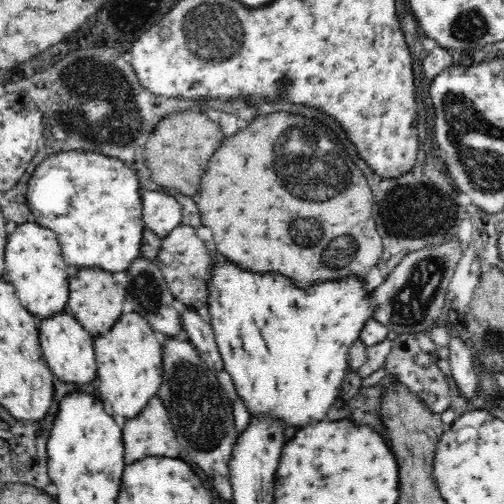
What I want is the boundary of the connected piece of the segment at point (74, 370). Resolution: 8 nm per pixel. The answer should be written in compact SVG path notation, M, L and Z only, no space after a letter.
M68 309L52 317L38 323L41 349L53 375L62 382L76 384L78 387L93 384L97 378L95 339L83 329Z

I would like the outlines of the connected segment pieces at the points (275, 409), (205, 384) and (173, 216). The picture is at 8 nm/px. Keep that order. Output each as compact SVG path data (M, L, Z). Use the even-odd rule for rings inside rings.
M220 262L214 264L214 274L212 274L210 282L208 282L208 289L210 289L210 298L208 298L208 311L210 311L211 317L210 324L212 325L215 341L224 361L225 369L232 377L237 395L244 403L251 420L271 418L277 424L281 424L281 428L284 429L304 428L304 426L310 426L312 422L324 420L324 416L328 414L330 408L334 406L334 402L341 396L342 382L344 382L344 376L349 371L347 365L349 348L359 338L359 330L363 328L363 324L367 320L372 319L370 293L362 291L362 283L363 279L354 279L352 276L352 278L344 278L344 280L338 280L338 282L320 282L320 284L316 284L312 288L298 290L283 276L256 276L250 270L246 272L246 270L242 270L235 264L220 264Z
M164 338L162 352L164 374L158 396L171 418L183 457L206 474L208 484L218 492L218 496L231 502L233 488L229 462L237 440L232 404L190 341Z
M146 192L142 194L142 214L145 228L151 230L156 237L164 240L176 228L182 225L182 206L162 192Z

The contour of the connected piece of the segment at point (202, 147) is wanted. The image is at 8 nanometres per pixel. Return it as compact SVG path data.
M194 111L172 114L156 126L146 142L144 156L153 182L164 188L172 188L182 196L196 196L206 164L210 162L210 156L222 146L222 142L224 136L220 128L208 122L204 114Z

